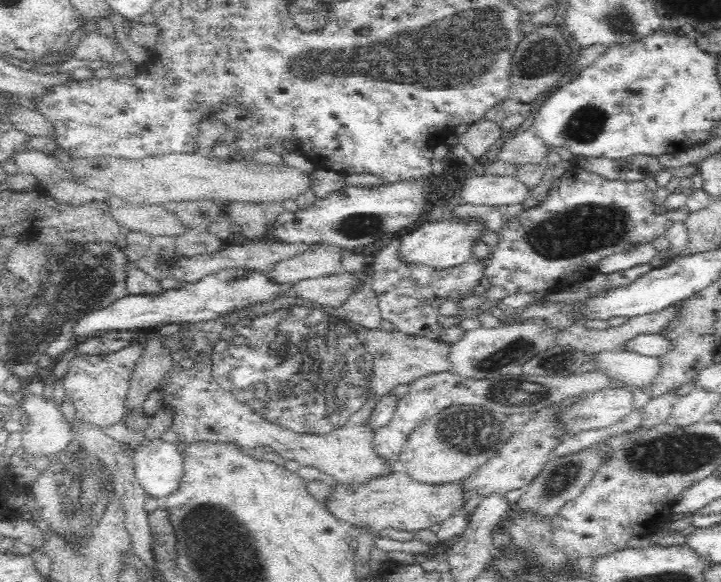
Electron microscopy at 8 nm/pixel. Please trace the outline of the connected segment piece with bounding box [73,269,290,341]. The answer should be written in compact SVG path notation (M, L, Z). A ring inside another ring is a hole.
M224 269L195 283L188 283L179 289L164 291L161 295L126 295L110 306L85 314L74 326L74 336L82 341L102 335L109 330L140 330L148 332L168 323L208 322L222 314L234 313L248 306L250 302L270 300L278 294L289 294L290 285L270 283L260 271L248 269Z

